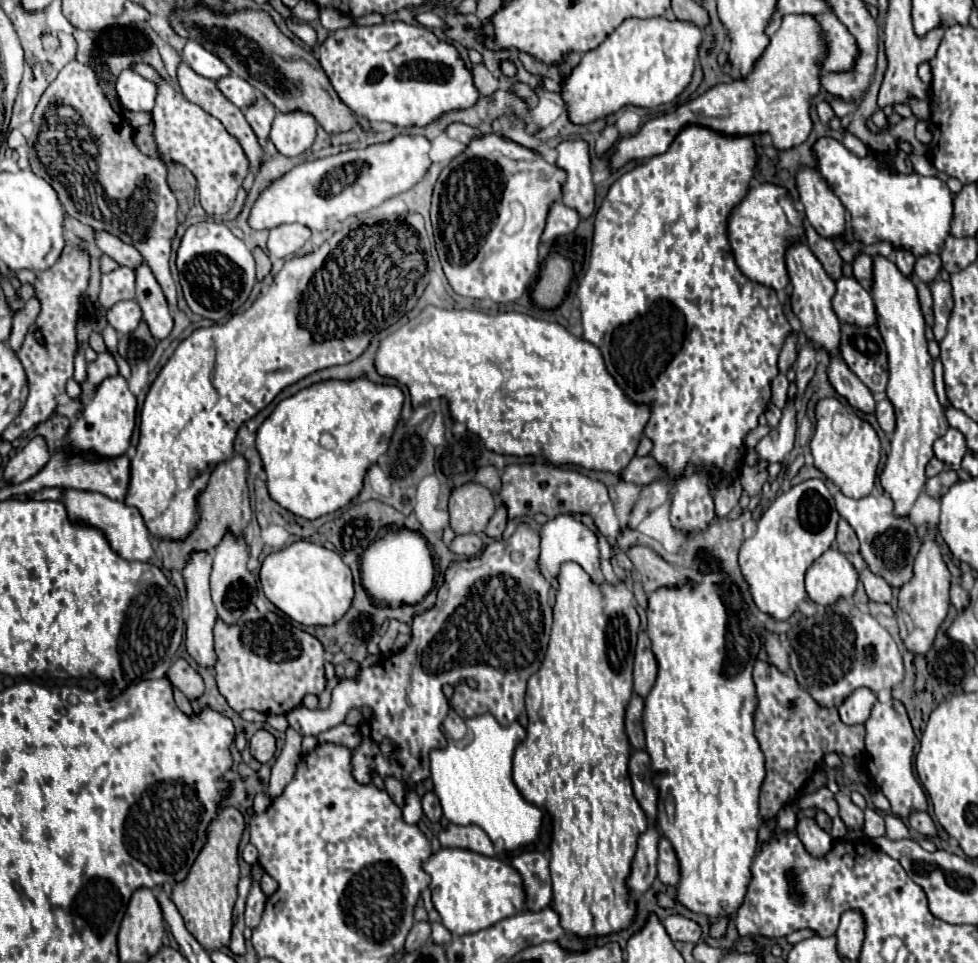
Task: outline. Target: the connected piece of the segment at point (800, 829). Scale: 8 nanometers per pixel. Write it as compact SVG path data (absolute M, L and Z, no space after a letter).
M801 818L797 822L797 836L813 856L823 856L833 846L833 838L813 818Z

